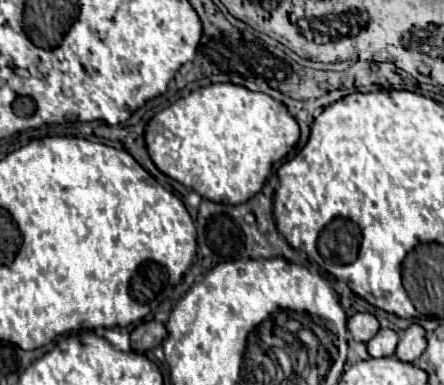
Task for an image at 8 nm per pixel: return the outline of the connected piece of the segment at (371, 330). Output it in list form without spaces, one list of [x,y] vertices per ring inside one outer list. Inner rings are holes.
[[[356,313],[354,317],[348,319],[348,331],[352,333],[354,341],[368,343],[378,333],[378,329],[380,329],[380,325],[378,325],[376,317],[370,313]]]

